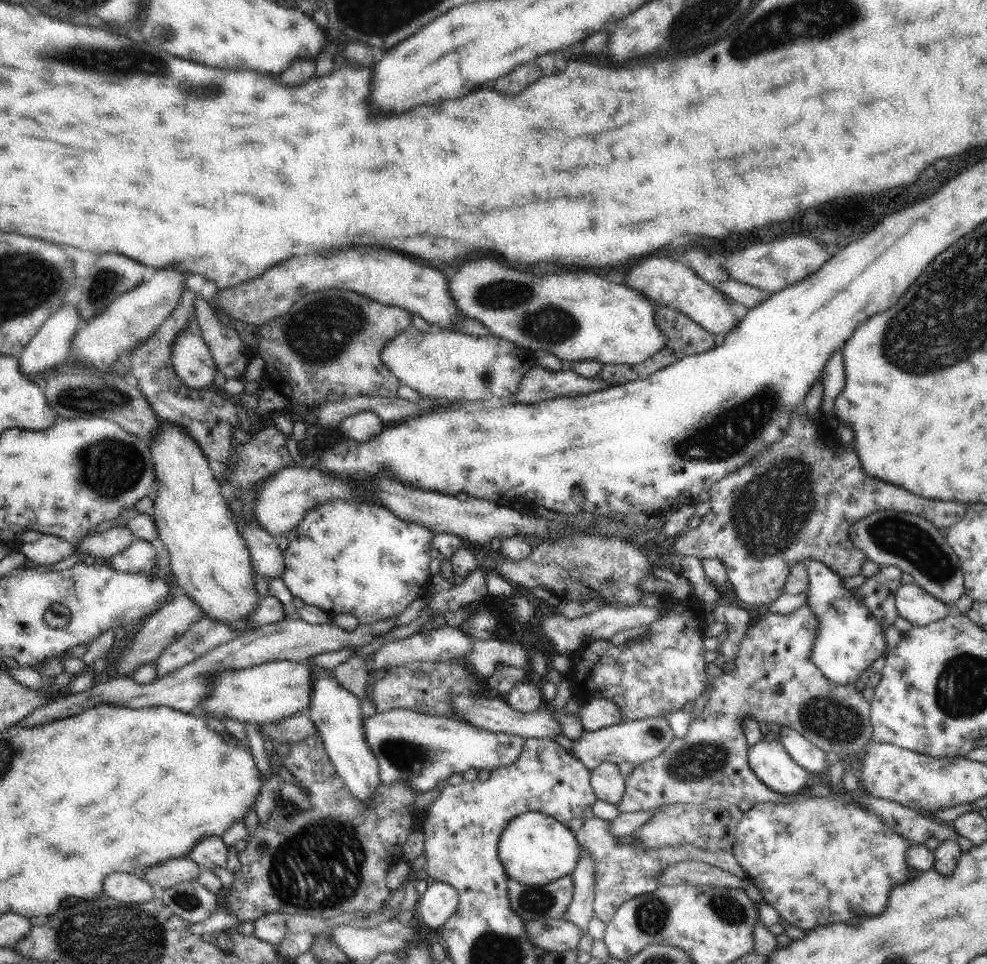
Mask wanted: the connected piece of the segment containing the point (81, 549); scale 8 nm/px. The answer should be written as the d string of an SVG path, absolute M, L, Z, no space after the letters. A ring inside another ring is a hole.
M112 527L104 532L87 535L75 548L74 555L92 556L96 563L109 563L118 552L126 550L134 536L128 528Z

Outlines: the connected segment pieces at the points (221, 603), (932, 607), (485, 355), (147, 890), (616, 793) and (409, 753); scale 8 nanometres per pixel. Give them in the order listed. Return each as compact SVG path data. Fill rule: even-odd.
M161 421L158 434L147 443L156 476L153 494L155 511L152 518L156 522L158 538L168 551L169 567L174 575L175 586L180 586L185 595L200 606L204 617L212 618L218 624L228 624L232 630L242 634L254 630L254 626L248 626L248 620L252 620L252 614L258 610L258 604L262 600L256 590L258 576L252 568L250 550L237 531L229 504L221 492L217 466L210 463L200 444L180 427L180 424Z
M914 582L899 586L895 594L895 607L898 614L913 627L926 626L950 614L950 606L936 600Z
M411 324L384 346L382 362L400 380L401 385L412 388L421 398L444 400L452 404L459 400L485 400L487 403L494 404L499 398L510 396L518 390L520 380L536 365L537 360L535 353L528 349L517 347L512 342L492 335L477 337L435 328L430 332L422 332Z
M124 872L108 876L104 882L104 894L118 902L142 904L152 900L157 893L146 880L136 878L132 874L124 874Z
M603 762L591 772L591 787L597 800L618 805L625 790L625 778L619 765Z
M390 710L364 718L364 736L373 750L380 769L380 782L384 785L404 782L422 794L434 790L452 774L474 770L496 770L514 764L522 754L526 739L505 732L490 732L472 723L460 722L446 716L428 716L412 710Z

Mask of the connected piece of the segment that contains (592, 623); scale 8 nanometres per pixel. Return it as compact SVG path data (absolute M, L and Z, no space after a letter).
M636 604L634 606L628 606L628 608L616 608L614 606L606 606L601 610L590 613L588 616L578 617L577 619L569 619L562 613L556 616L541 617L537 623L542 632L553 642L554 652L557 654L570 654L574 650L578 650L582 646L582 640L584 638L592 638L592 640L610 640L612 636L627 630L628 628L635 628L642 625L650 625L654 620L658 620L660 616L664 614L664 610L660 610L657 607L642 606L642 604Z

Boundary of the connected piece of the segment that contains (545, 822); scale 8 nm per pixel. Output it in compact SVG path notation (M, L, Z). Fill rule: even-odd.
M528 811L510 821L499 838L498 858L511 880L529 886L552 884L576 870L581 848L565 824L547 814Z

